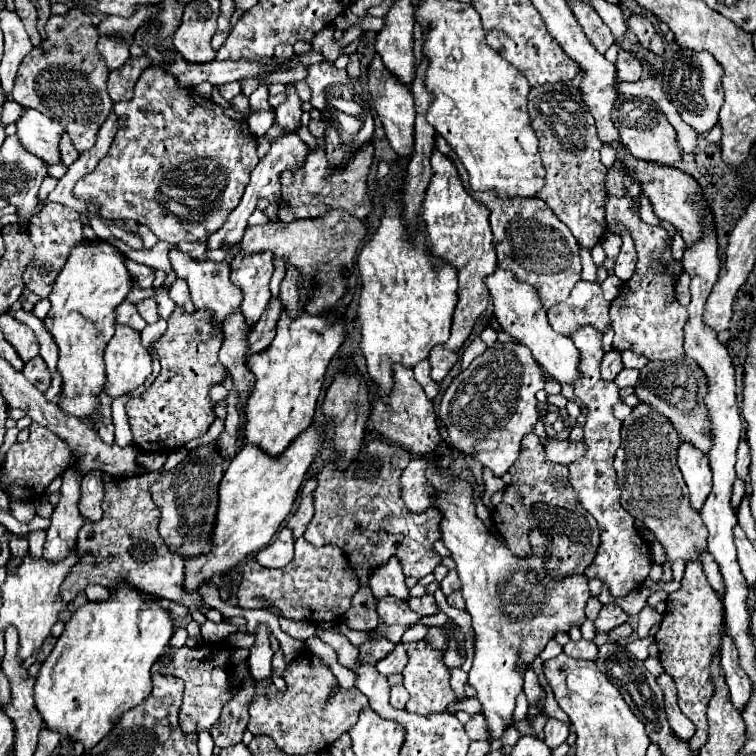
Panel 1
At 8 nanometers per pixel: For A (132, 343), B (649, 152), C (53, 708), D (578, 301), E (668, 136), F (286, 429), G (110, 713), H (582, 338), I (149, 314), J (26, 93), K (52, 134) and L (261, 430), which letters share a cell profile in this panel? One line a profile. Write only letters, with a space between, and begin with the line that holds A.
A
B E
C G
D
F L
H
I
J
K

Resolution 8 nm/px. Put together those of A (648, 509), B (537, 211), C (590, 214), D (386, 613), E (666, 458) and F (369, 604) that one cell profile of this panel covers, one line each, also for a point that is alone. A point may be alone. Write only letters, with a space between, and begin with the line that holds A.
A E
B
C
D
F

